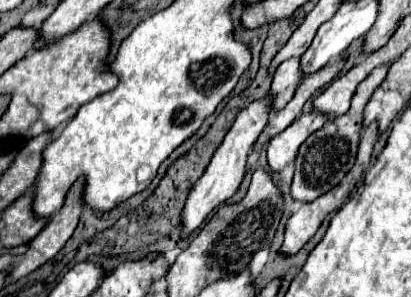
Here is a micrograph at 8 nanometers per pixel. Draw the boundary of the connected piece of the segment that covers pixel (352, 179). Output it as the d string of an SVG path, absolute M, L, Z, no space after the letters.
M370 125L370 127L364 129L364 133L362 133L362 139L360 139L360 145L358 145L358 155L356 155L354 167L346 173L346 177L340 181L340 185L336 185L336 189L324 193L324 195L318 197L316 201L306 203L306 205L300 205L300 209L298 209L296 213L292 213L292 217L288 219L286 229L284 229L284 243L282 243L282 247L280 247L280 253L284 253L284 255L296 255L296 253L302 249L302 245L318 231L318 227L320 227L320 223L324 221L324 217L326 217L328 213L334 213L336 209L340 209L340 207L348 201L350 193L352 193L352 191L358 187L358 183L362 181L364 169L370 165L370 153L372 153L372 147L374 147L376 141L378 141L376 125Z

